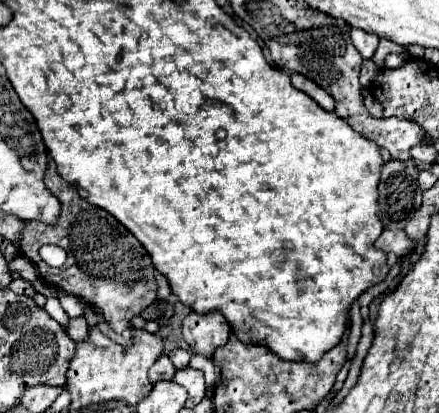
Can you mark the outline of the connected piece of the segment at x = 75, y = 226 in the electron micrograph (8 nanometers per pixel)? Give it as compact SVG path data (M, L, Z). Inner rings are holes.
M48 159L44 181L48 191L58 197L62 211L54 225L44 225L38 221L24 223L24 229L18 235L22 255L26 255L38 267L44 281L84 299L86 303L96 305L102 311L106 323L116 333L122 333L124 329L128 329L132 317L136 317L142 309L156 301L154 265L148 259L146 249L110 213L84 201L76 193L76 189L58 175L56 163L52 159ZM46 243L60 245L68 253L68 259L62 267L52 269L40 259L38 249Z

